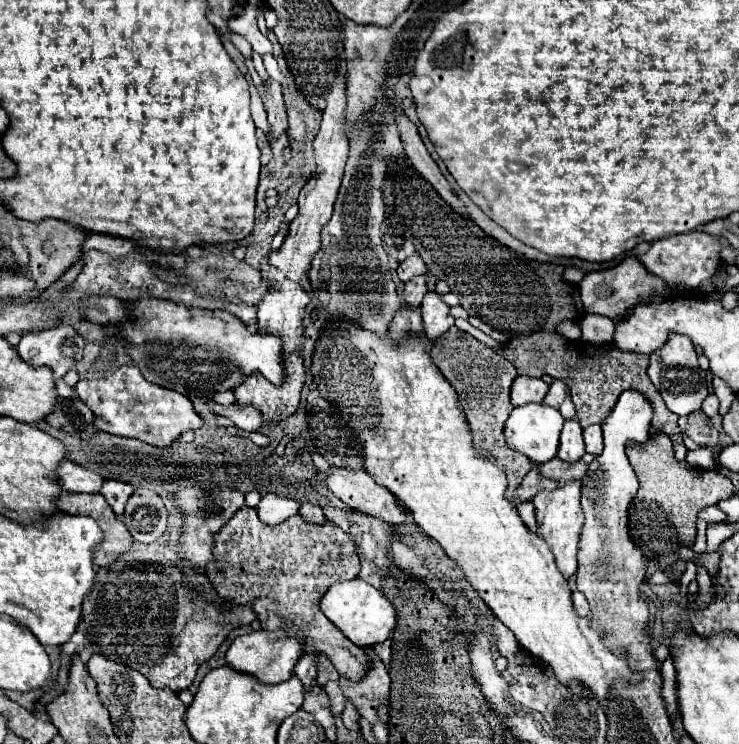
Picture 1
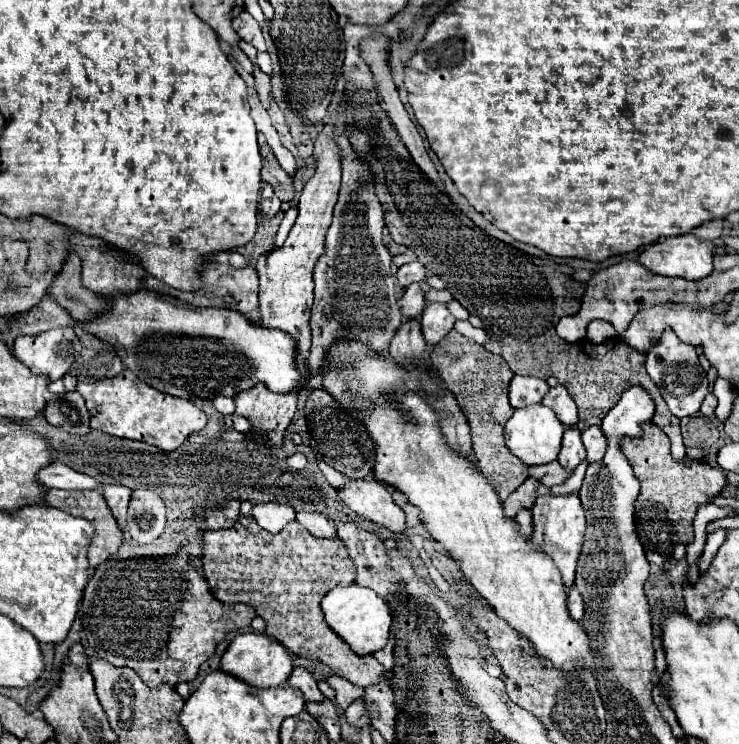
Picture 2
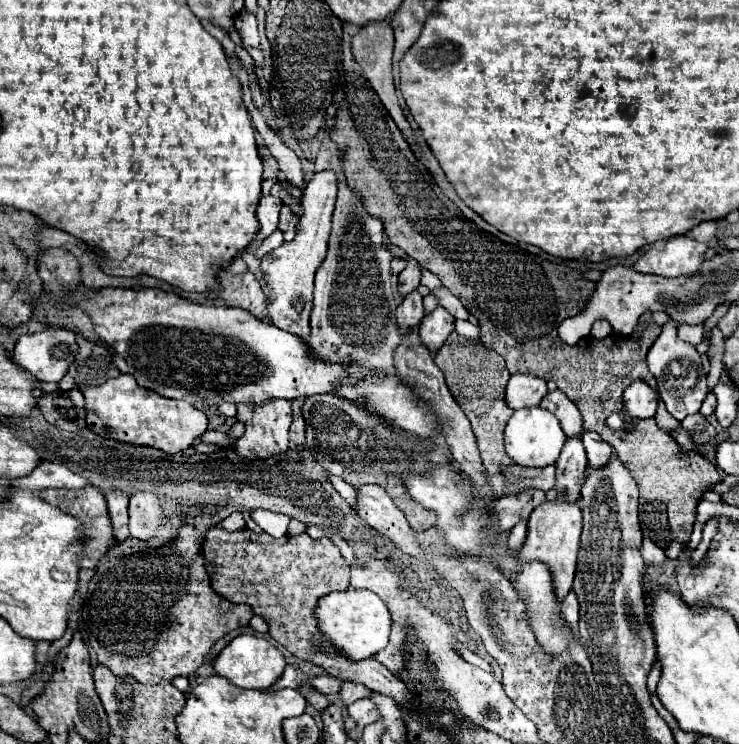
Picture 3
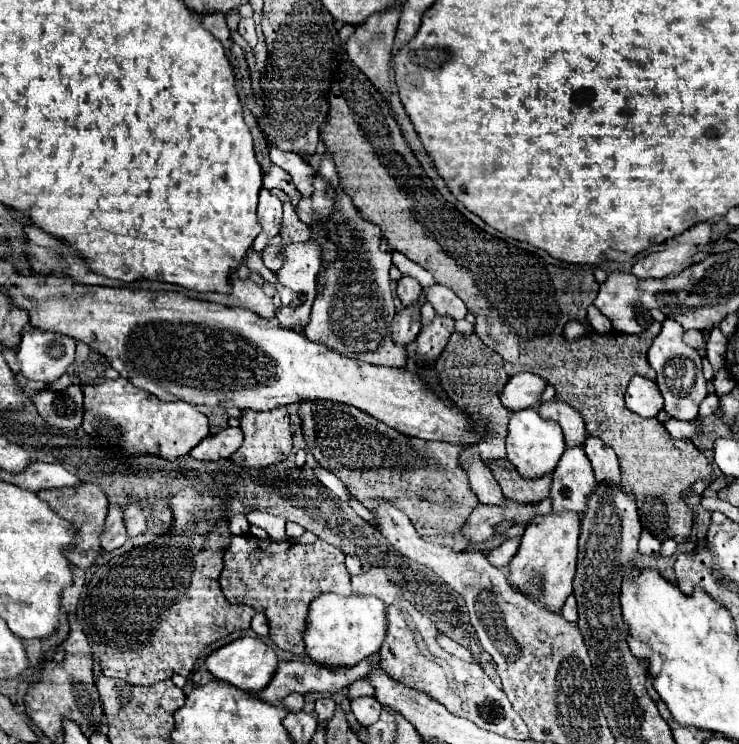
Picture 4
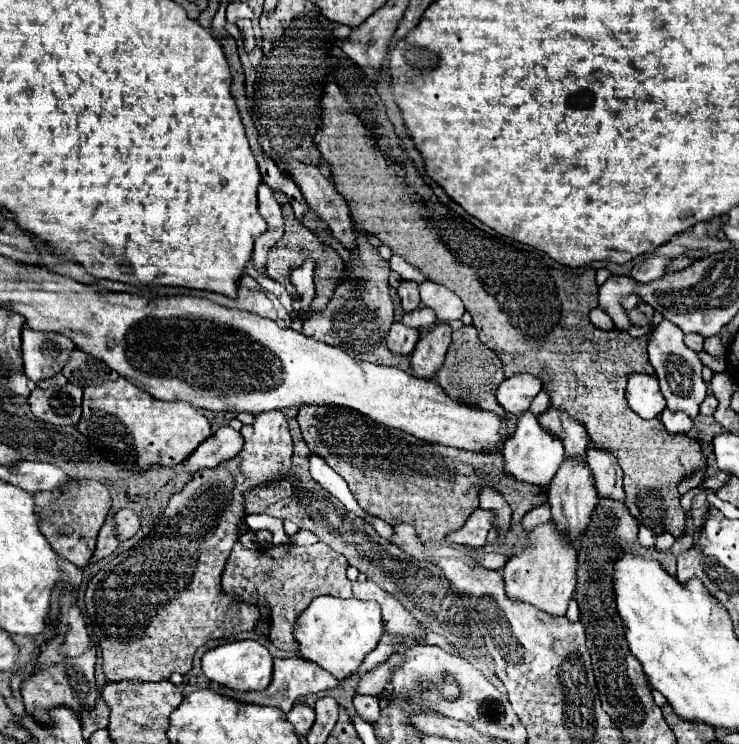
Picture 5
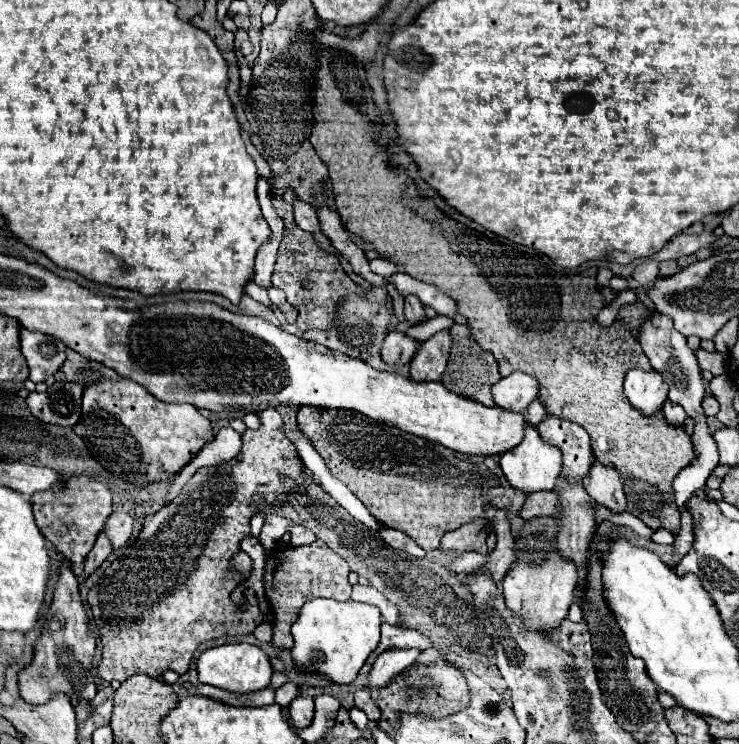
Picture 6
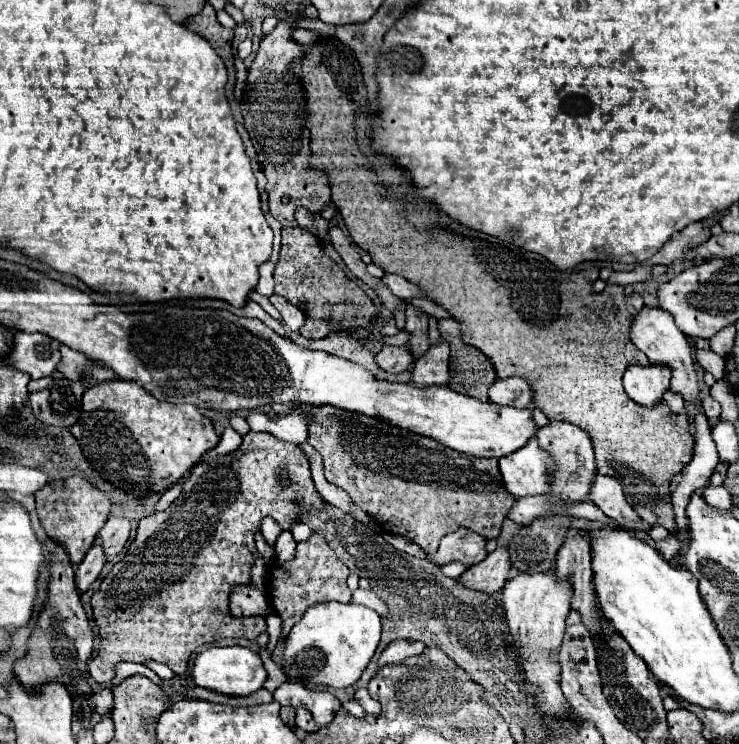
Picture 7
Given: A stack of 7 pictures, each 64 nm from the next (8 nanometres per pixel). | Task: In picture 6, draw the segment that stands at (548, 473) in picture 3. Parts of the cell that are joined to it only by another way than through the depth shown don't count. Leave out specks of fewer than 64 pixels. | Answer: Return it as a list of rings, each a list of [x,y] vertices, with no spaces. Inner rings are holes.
[[[302,406],[298,412],[298,424],[302,432],[312,442],[314,450],[324,458],[330,474],[344,482],[348,490],[368,508],[368,512],[386,528],[396,528],[406,532],[418,546],[424,550],[436,550],[440,538],[468,524],[472,520],[485,520],[486,532],[494,532],[484,512],[484,504],[496,504],[496,508],[506,508],[506,512],[516,514],[526,496],[508,484],[500,470],[500,456],[468,456],[456,450],[444,448],[442,444],[430,442],[426,438],[408,434],[396,426],[376,422],[360,412],[352,410],[336,410],[336,408],[316,408],[316,406]]]

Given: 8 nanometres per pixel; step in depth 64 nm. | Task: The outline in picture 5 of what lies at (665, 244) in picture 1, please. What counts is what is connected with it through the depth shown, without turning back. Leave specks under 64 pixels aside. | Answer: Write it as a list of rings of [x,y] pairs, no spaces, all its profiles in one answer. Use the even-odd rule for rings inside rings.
[[[652,256],[652,258],[646,258],[644,262],[640,262],[640,264],[636,264],[634,268],[632,268],[632,278],[636,280],[636,282],[644,282],[644,284],[648,284],[648,282],[652,282],[652,280],[656,280],[656,278],[660,278],[662,274],[664,274],[664,268],[666,268],[666,260],[664,258],[658,258],[658,256]]]

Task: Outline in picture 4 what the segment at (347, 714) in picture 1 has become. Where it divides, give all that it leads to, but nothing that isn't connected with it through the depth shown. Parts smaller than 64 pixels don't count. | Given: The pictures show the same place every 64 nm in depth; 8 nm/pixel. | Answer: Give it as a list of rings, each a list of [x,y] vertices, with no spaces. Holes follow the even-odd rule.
[[[356,698],[352,700],[352,712],[362,726],[370,726],[378,720],[382,704],[376,698]]]

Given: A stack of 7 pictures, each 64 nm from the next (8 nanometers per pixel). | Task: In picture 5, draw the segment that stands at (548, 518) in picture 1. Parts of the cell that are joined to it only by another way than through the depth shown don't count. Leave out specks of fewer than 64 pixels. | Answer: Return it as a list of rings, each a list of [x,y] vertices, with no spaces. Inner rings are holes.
[[[552,522],[540,524],[532,530],[530,546],[526,546],[520,554],[512,556],[502,570],[506,594],[510,600],[532,604],[538,610],[548,612],[550,616],[566,614],[566,608],[568,608],[574,588],[576,588],[578,564],[576,564],[576,550],[572,546],[568,546],[568,542],[564,542],[564,540],[568,540],[568,538],[564,534],[560,534]]]

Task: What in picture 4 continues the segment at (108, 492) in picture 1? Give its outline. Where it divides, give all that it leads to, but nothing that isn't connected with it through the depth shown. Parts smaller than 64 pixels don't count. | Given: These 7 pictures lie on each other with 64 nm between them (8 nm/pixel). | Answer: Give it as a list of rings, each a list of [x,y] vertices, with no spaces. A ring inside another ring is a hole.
[[[110,504],[106,526],[102,532],[102,552],[112,552],[114,548],[120,548],[126,542],[126,528],[122,522],[122,508]]]

